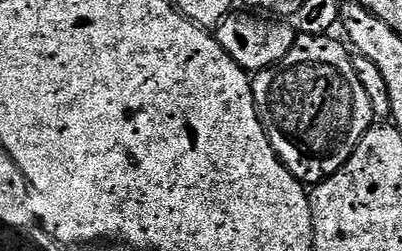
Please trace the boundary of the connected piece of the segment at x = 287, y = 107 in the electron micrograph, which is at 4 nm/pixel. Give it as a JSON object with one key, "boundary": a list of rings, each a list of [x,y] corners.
{"boundary":[[[299,34],[294,40],[292,49],[284,56],[281,61],[274,67],[266,67],[263,71],[257,72],[253,76],[252,86],[254,88],[254,103],[258,106],[258,120],[261,121],[262,127],[266,130],[266,136],[270,139],[274,151],[278,154],[278,160],[284,164],[287,169],[294,174],[296,178],[304,185],[317,185],[322,182],[328,175],[336,174],[352,157],[356,145],[364,137],[364,133],[375,122],[376,116],[372,113],[372,105],[368,101],[368,93],[360,87],[360,81],[352,69],[350,60],[350,51],[345,46],[341,47],[336,40],[332,39],[329,34],[324,35],[304,35]]]}

